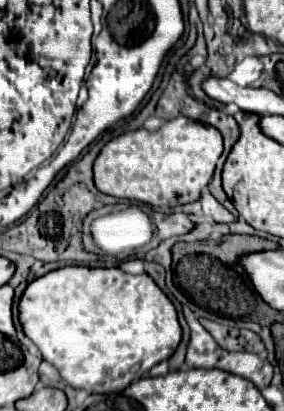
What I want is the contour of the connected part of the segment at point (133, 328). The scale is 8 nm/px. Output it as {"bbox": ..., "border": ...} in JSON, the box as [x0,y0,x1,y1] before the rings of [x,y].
{"bbox":[19,266,181,394],"border":[[[65,266],[65,268],[59,268],[59,270],[47,272],[45,276],[33,280],[33,282],[25,288],[25,292],[23,292],[21,300],[19,300],[19,322],[21,322],[21,326],[23,326],[25,336],[39,348],[43,360],[49,362],[51,366],[55,366],[57,372],[59,372],[59,376],[61,376],[69,386],[73,386],[75,390],[77,390],[77,388],[83,388],[83,390],[87,390],[87,392],[91,392],[91,394],[123,392],[129,382],[143,378],[155,364],[159,364],[161,360],[167,360],[167,358],[175,352],[175,348],[179,346],[179,342],[181,342],[181,326],[179,326],[179,320],[177,320],[177,310],[175,310],[175,306],[171,304],[171,300],[159,290],[159,286],[157,286],[147,274],[133,276],[133,274],[123,272],[121,268]]]}

